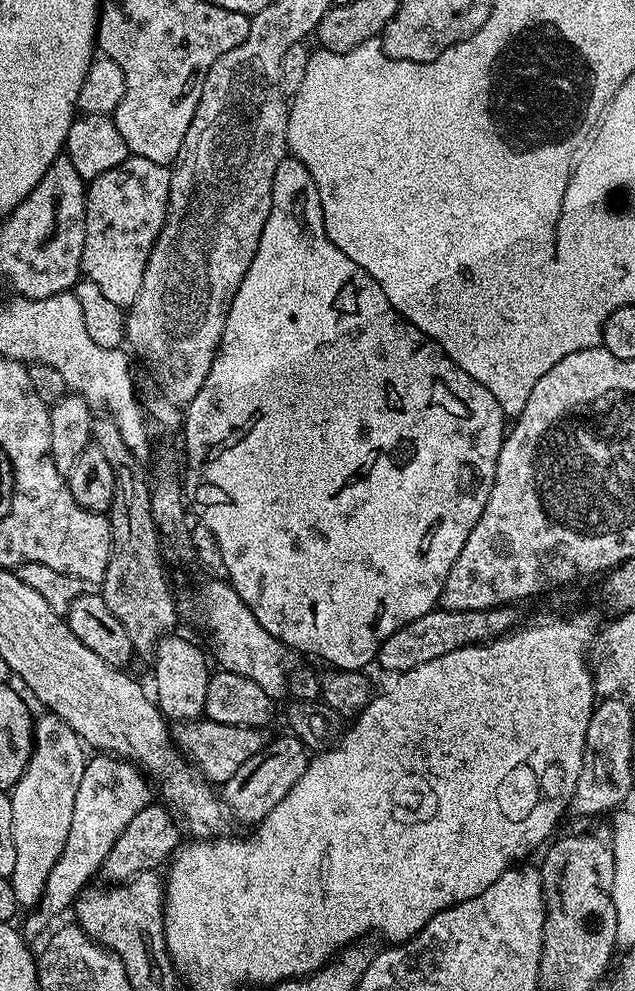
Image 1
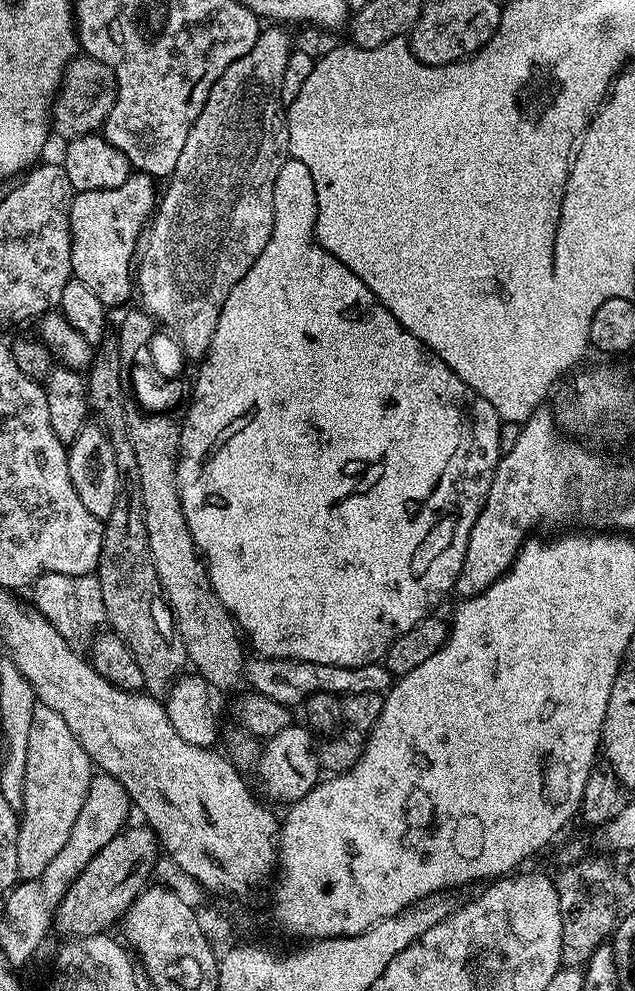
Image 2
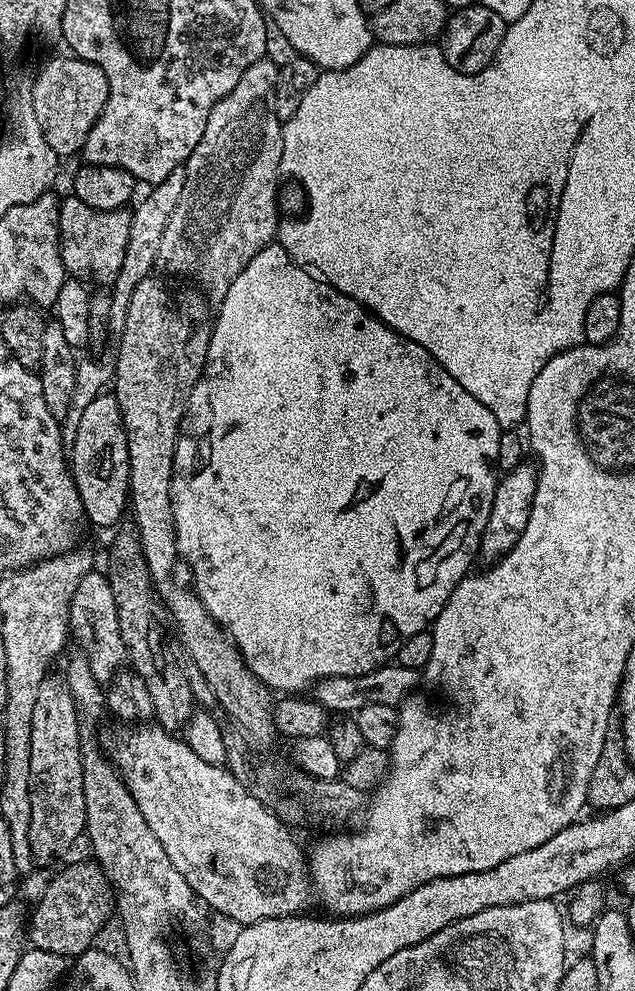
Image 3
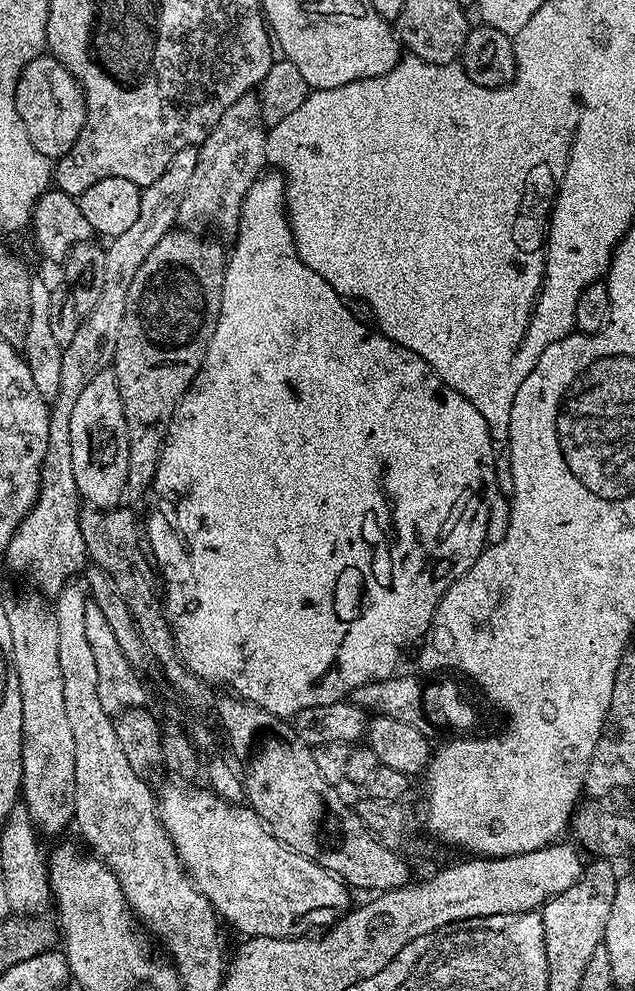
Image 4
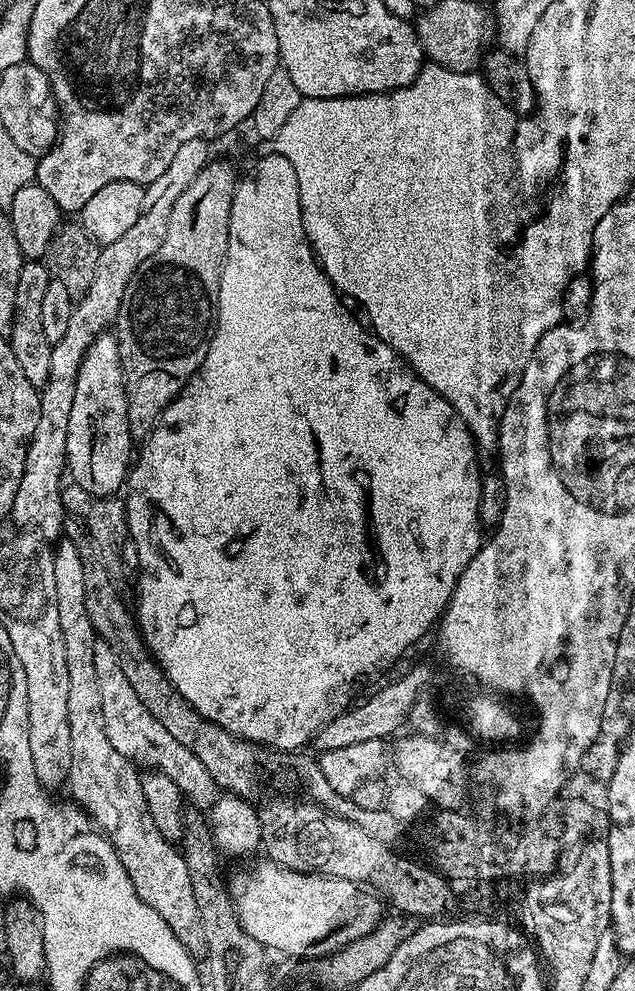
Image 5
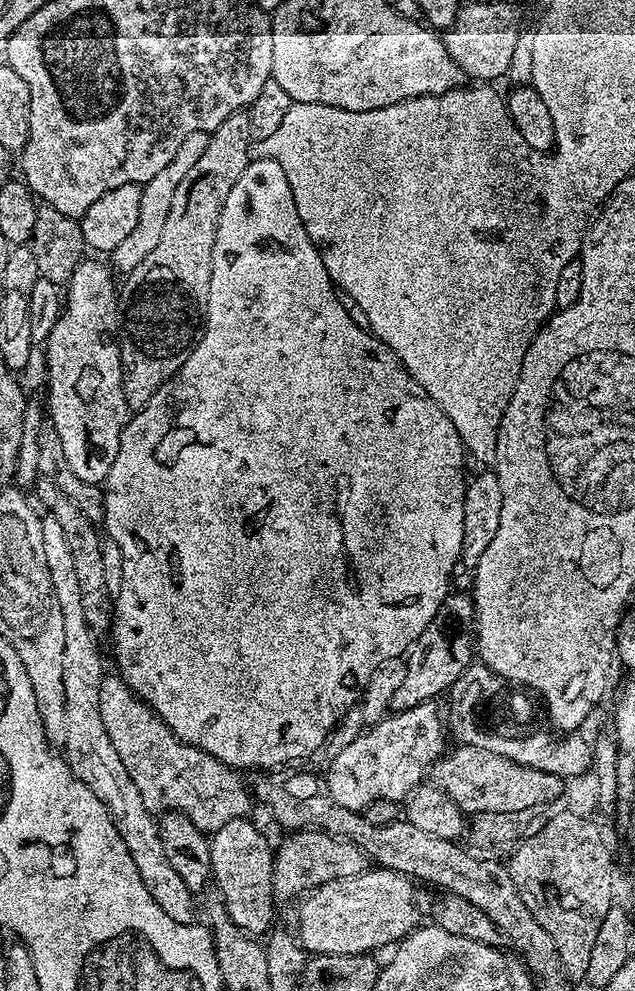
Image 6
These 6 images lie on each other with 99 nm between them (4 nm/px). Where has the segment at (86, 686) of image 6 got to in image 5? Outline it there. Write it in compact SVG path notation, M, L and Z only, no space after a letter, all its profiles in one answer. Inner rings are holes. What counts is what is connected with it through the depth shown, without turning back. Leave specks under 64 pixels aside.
M71 538L61 539L55 545L52 557L54 587L58 594L58 622L62 626L62 642L66 642L66 674L70 674L70 774L66 781L67 791L72 791L71 799L88 813L92 823L114 846L118 858L122 858L122 866L126 866L126 874L130 874L130 882L134 882L138 898L142 898L150 910L158 910L158 914L162 914L166 926L174 930L174 938L178 938L188 952L197 958L203 957L207 950L205 931L183 851L173 841L162 838L158 826L154 826L150 806L146 806L146 794L142 794L141 773L137 765L118 754L110 738L106 738L102 697L94 670L94 646L98 637L94 626L90 626L90 617L86 615L82 558L78 558L78 550Z

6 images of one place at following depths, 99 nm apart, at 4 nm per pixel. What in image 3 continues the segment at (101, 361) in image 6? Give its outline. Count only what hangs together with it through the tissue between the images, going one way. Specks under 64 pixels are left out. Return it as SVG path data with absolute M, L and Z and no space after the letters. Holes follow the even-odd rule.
M98 395L94 398L94 402L90 402L90 406L86 406L86 410L82 410L82 418L78 422L78 434L70 445L70 471L80 495L84 508L82 512L87 523L89 520L100 528L108 528L116 523L119 525L120 515L123 512L125 515L130 501L128 499L128 443L124 433L124 419L115 395Z

